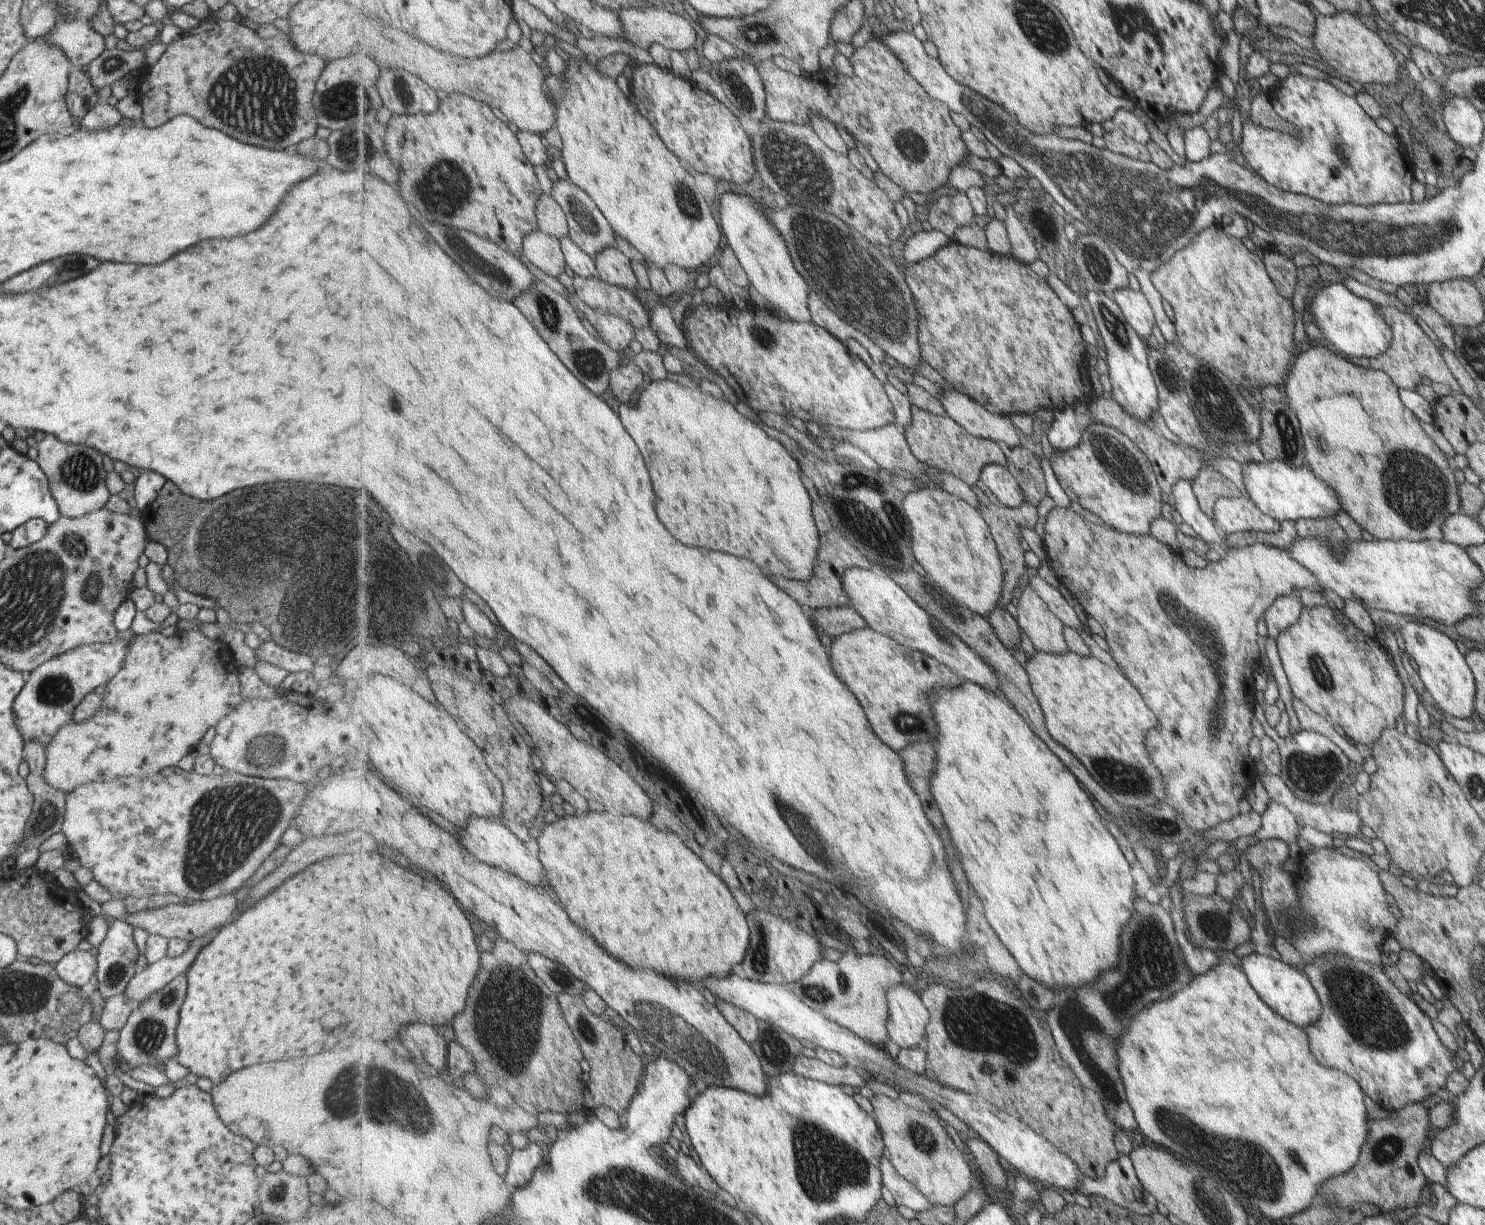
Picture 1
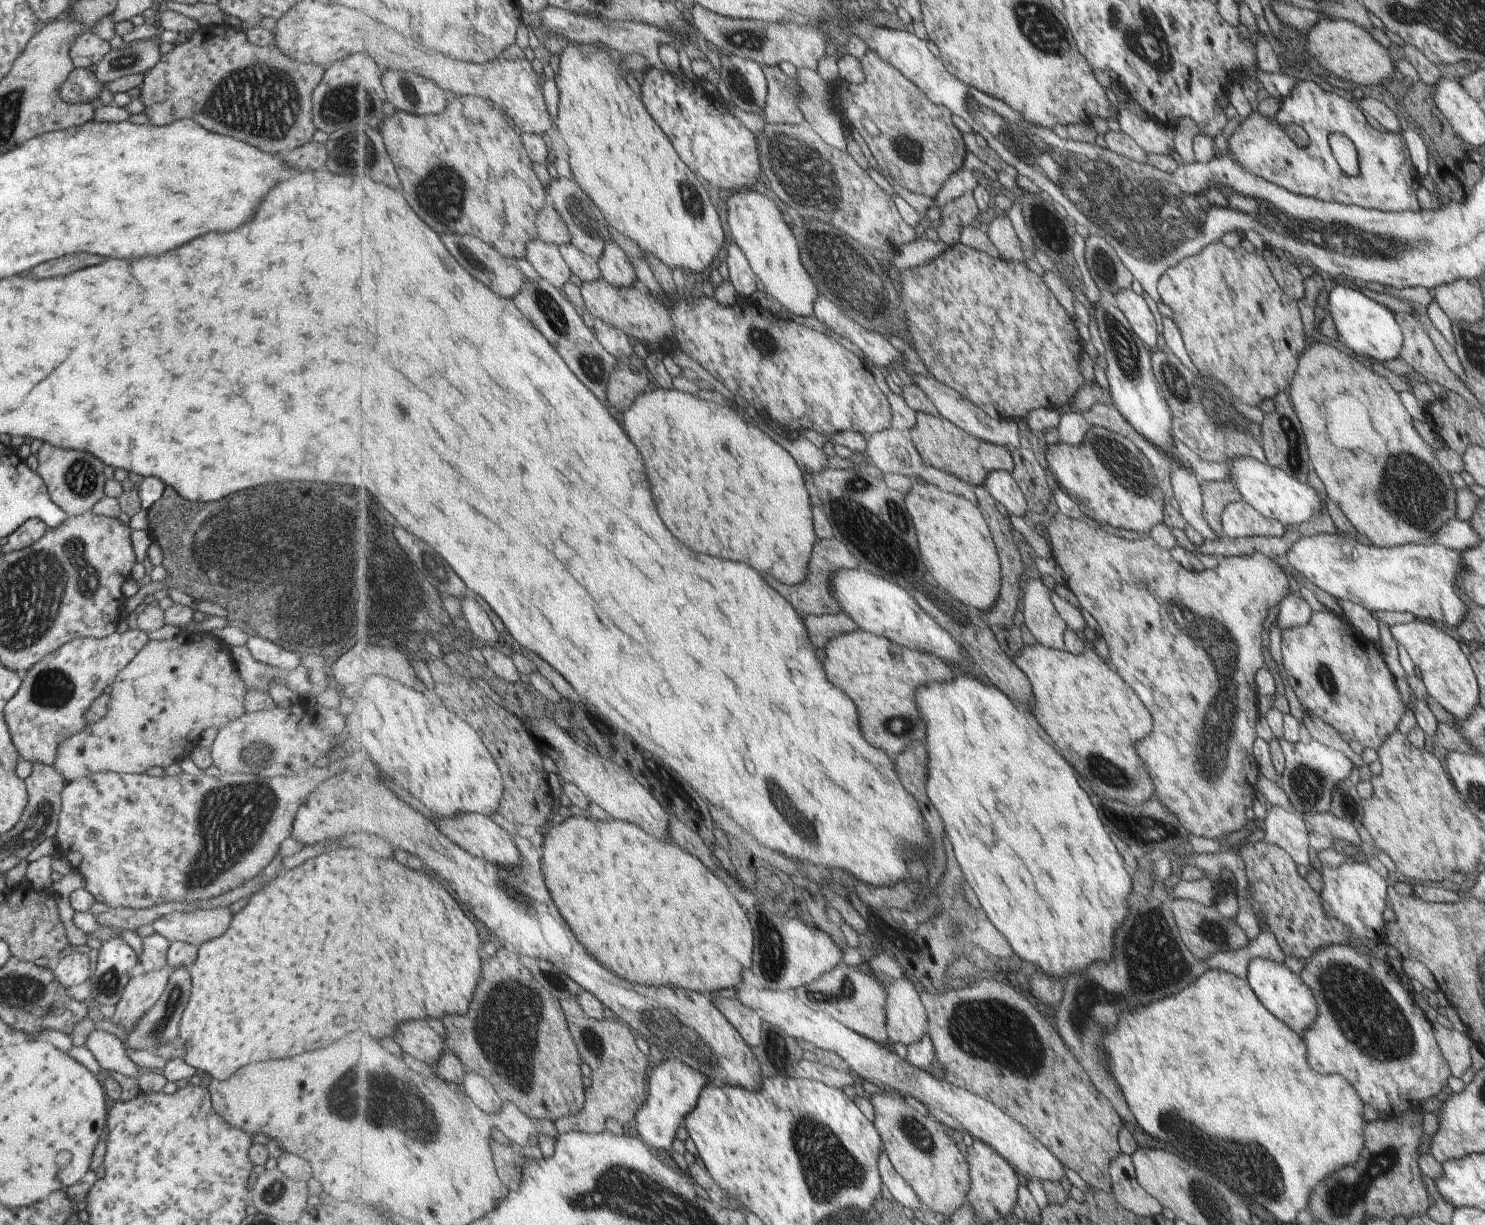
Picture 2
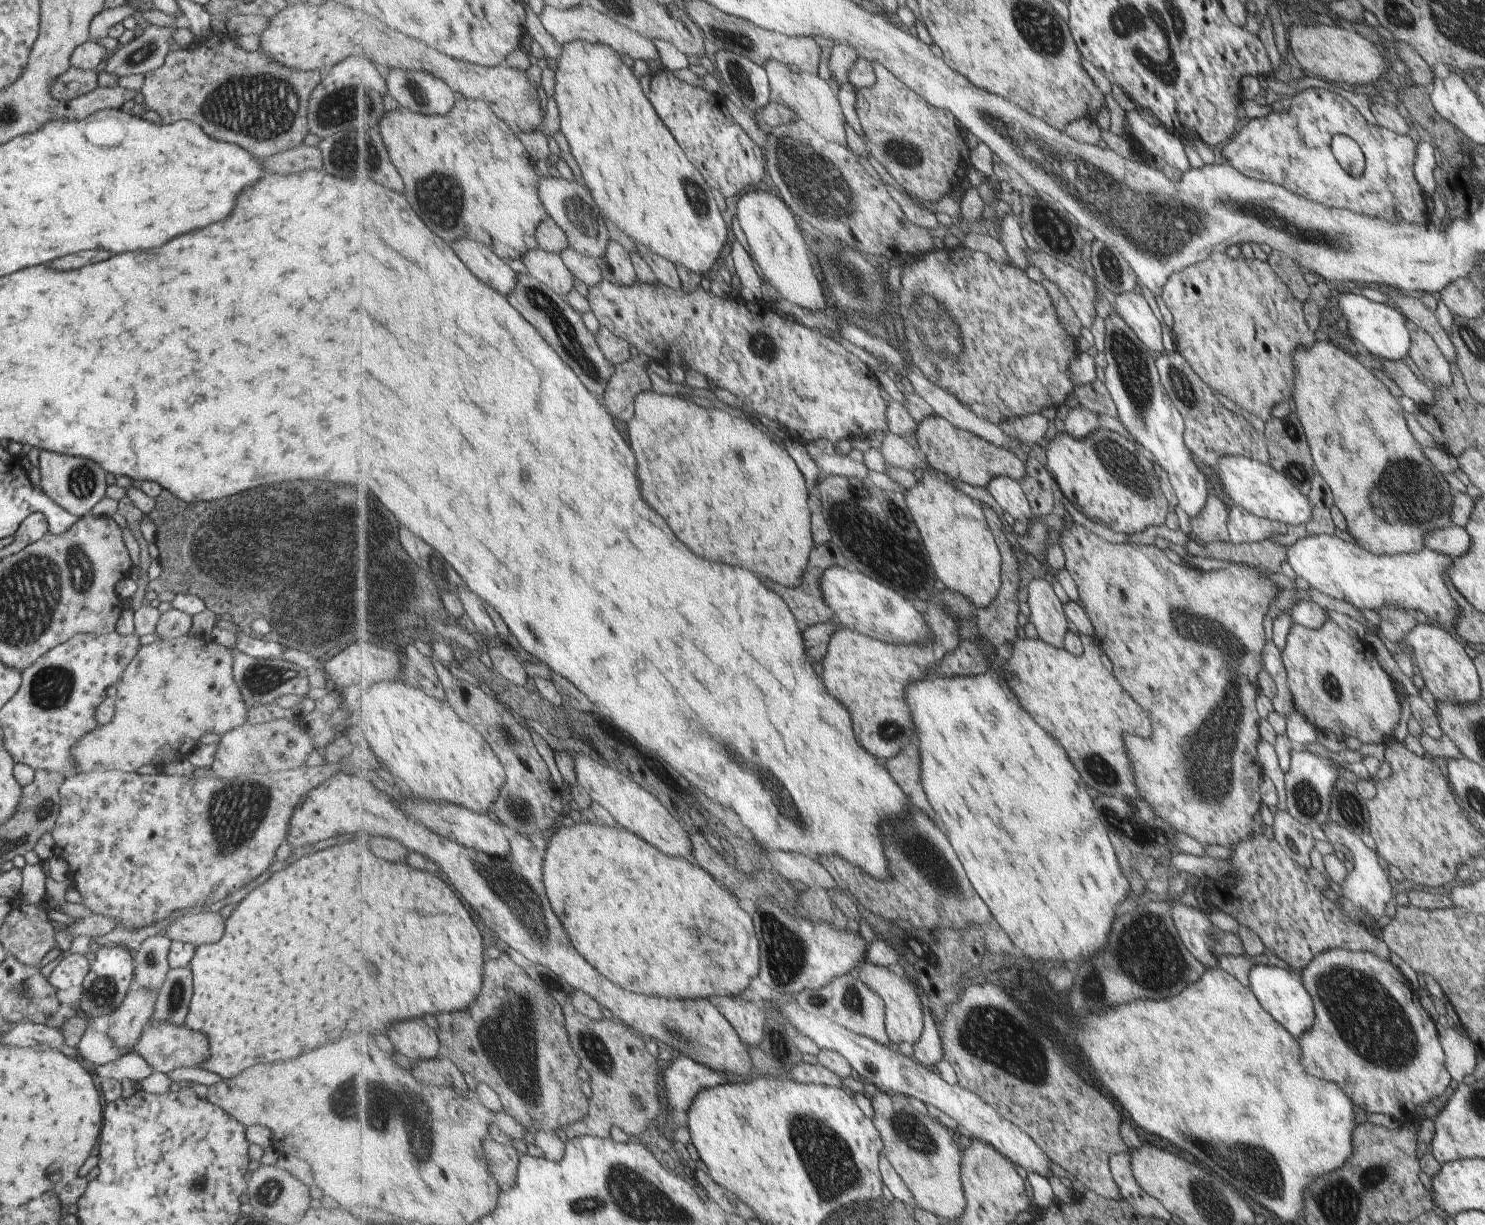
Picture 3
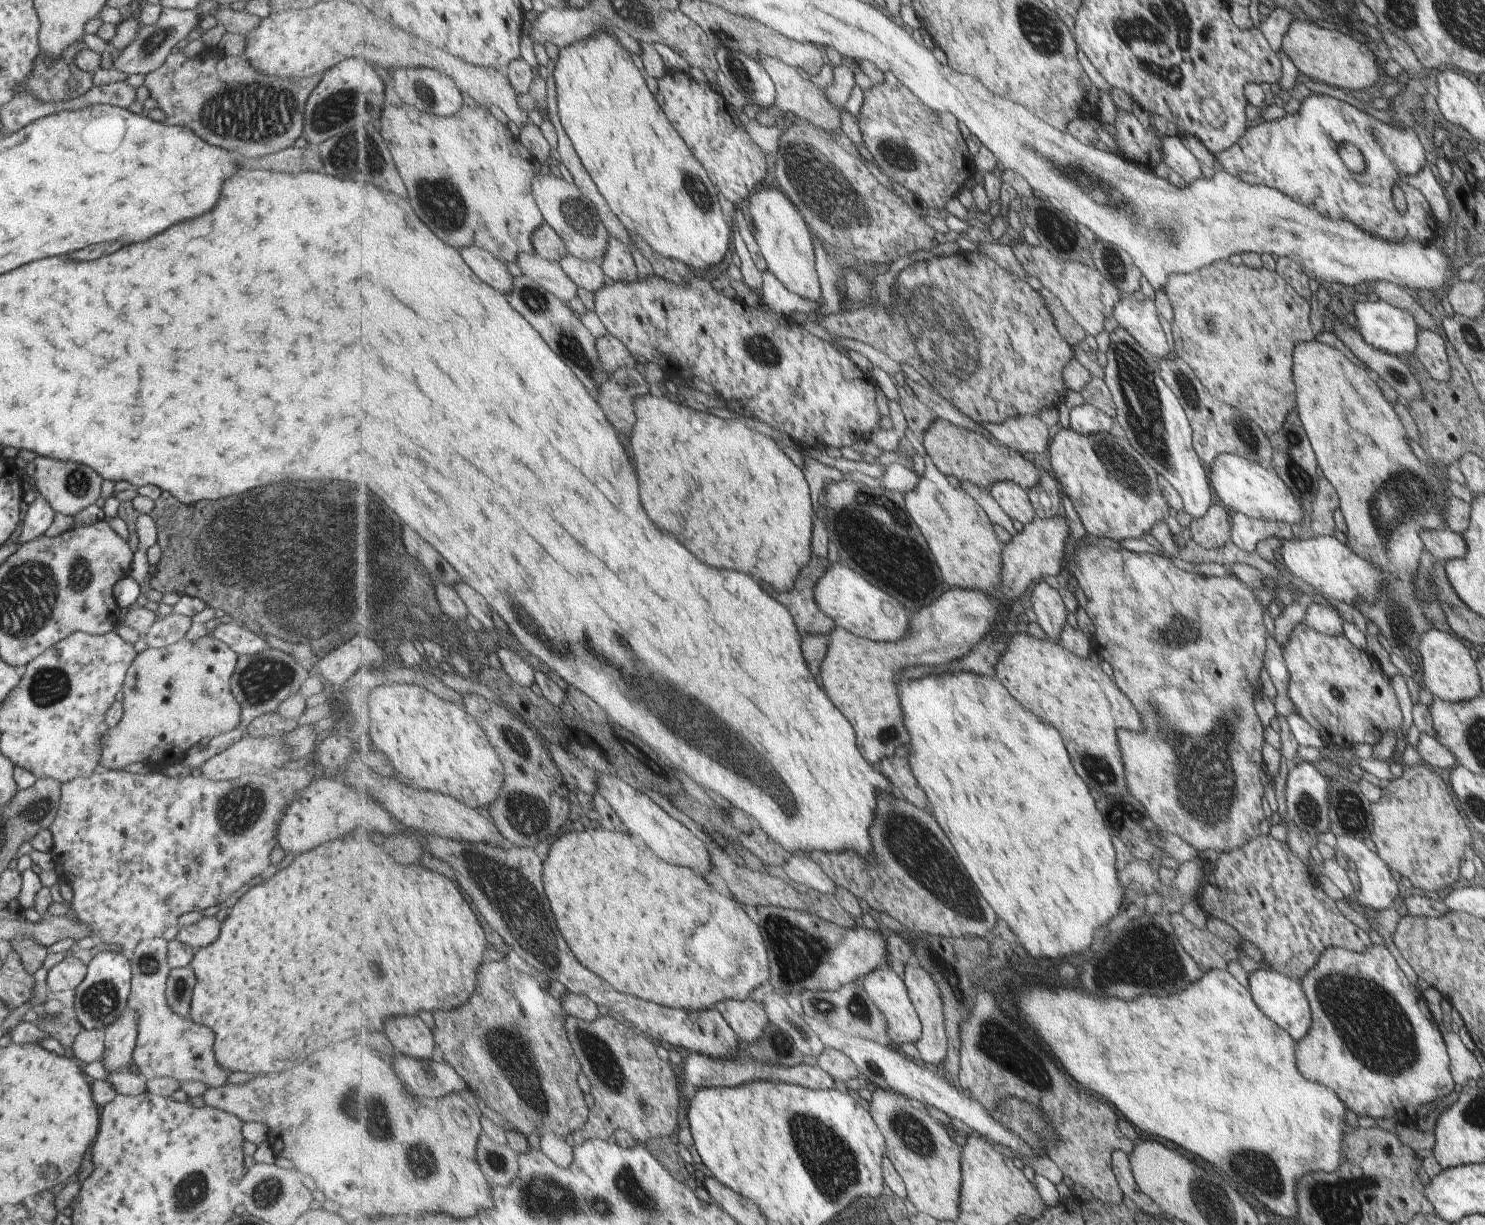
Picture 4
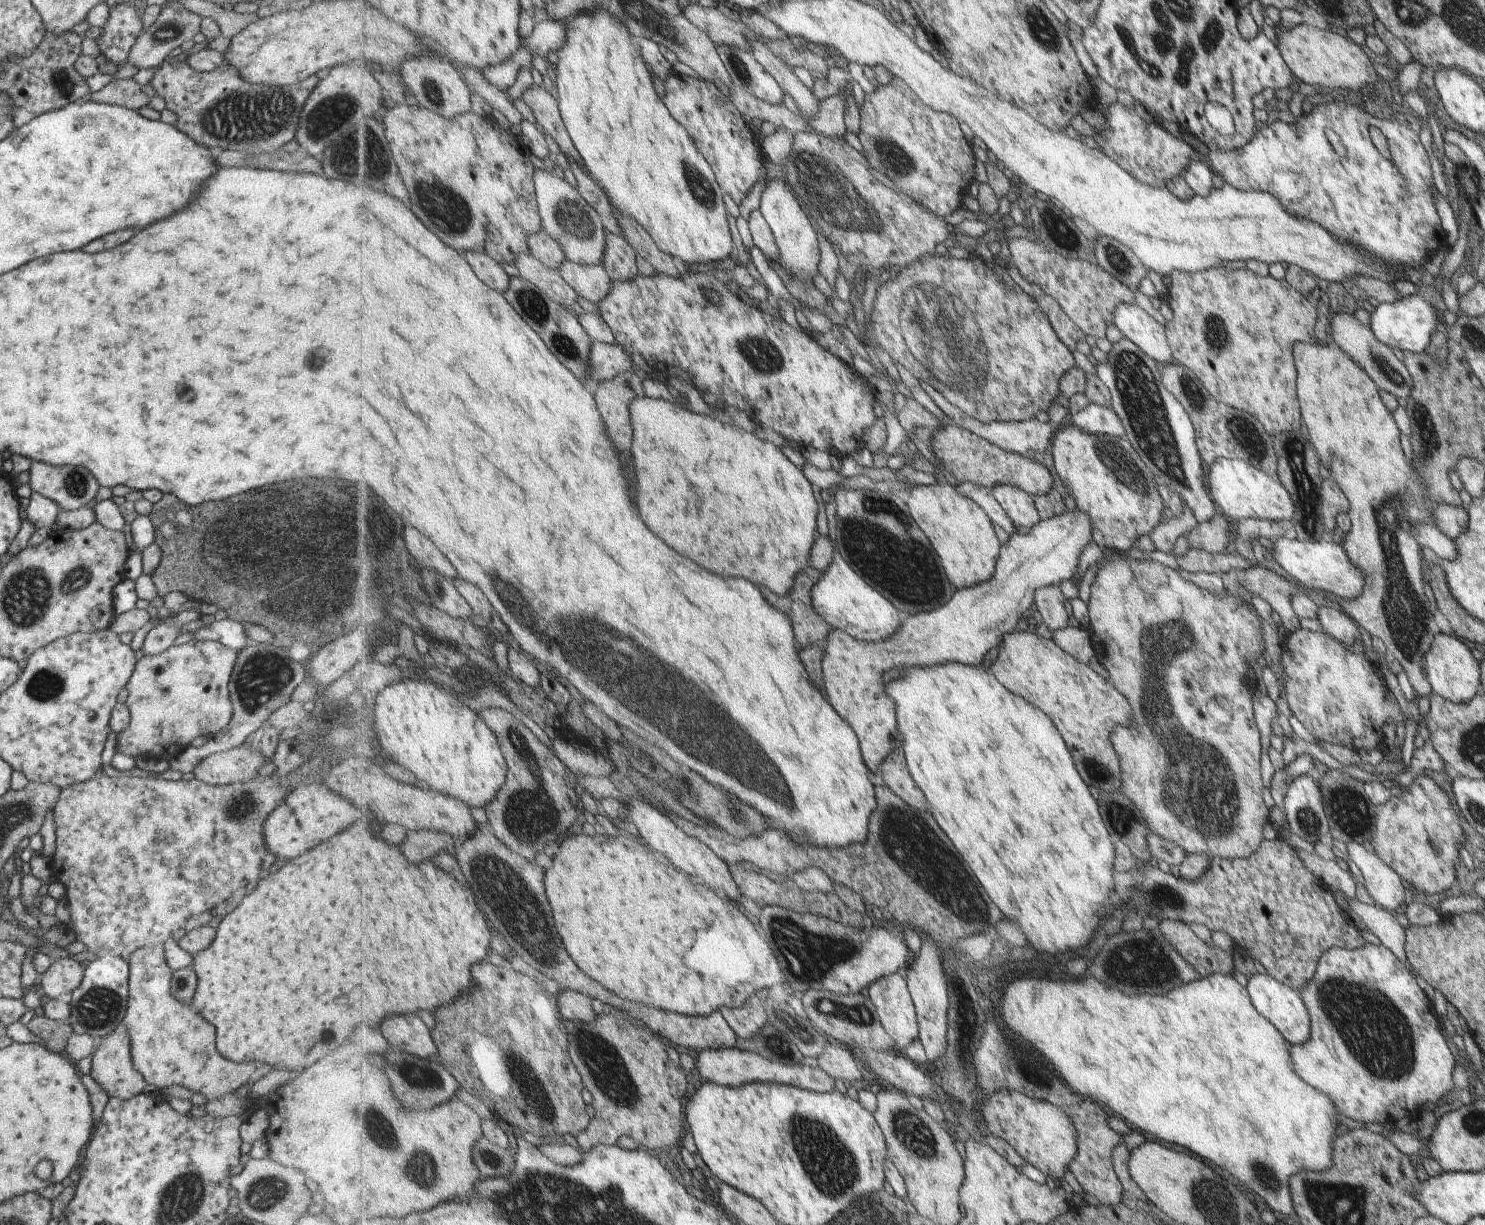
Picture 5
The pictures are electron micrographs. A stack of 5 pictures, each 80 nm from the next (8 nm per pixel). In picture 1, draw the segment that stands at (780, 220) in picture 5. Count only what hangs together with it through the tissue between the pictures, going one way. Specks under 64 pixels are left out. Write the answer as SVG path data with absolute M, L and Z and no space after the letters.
M725 193L718 198L720 202L721 228L725 232L727 244L737 253L741 264L745 267L750 284L775 309L783 311L788 318L805 323L814 322L809 300L811 291L808 280L801 276L793 264L788 242L783 234L769 220L762 200L753 200L752 195Z

